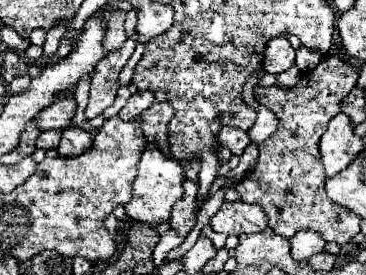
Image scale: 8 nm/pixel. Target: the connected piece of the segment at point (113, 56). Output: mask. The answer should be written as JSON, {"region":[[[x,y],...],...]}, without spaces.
{"region":[[[131,35],[117,53],[109,53],[97,63],[95,75],[91,79],[89,105],[85,109],[85,117],[89,121],[101,115],[109,105],[113,105],[119,89],[119,73],[123,65],[129,61],[129,57],[133,55],[135,45],[137,45],[137,39]]]}

